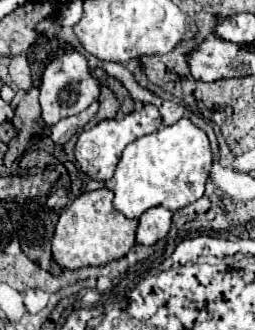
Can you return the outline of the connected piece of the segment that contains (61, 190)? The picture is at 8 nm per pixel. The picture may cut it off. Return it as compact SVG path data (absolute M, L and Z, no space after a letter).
M59 187L55 194L49 195L47 199L47 206L51 210L63 209L68 204L67 189L65 187Z

